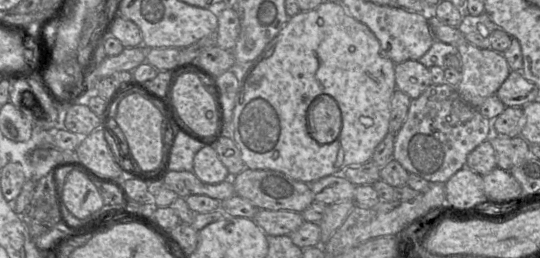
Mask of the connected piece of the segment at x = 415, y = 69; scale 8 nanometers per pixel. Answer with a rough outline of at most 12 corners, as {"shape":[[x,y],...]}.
{"shape":[[418,60],[395,64],[396,88],[411,99],[432,85]]}

